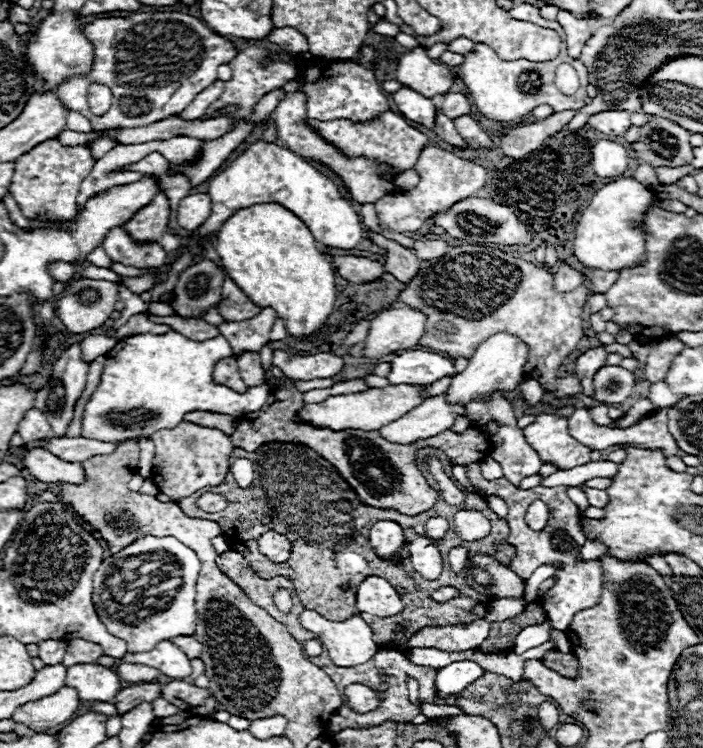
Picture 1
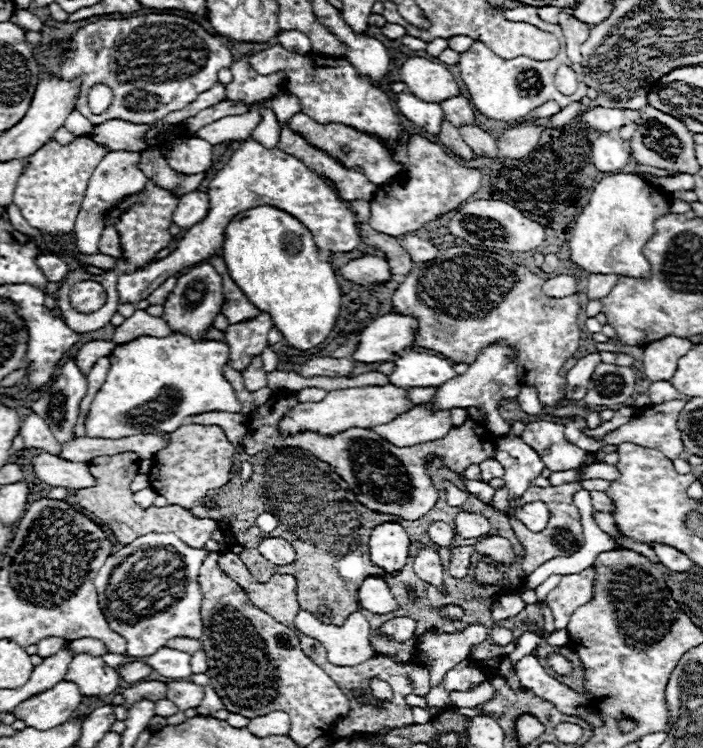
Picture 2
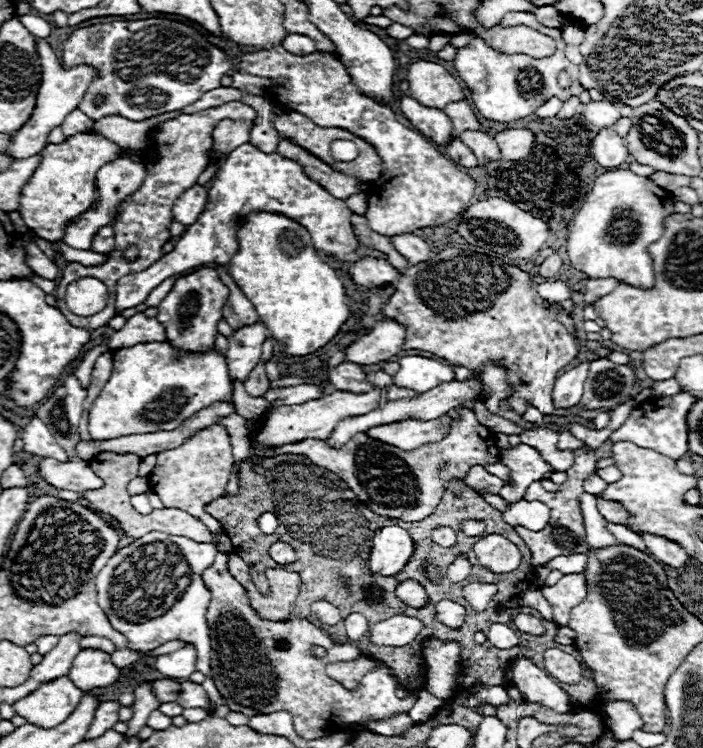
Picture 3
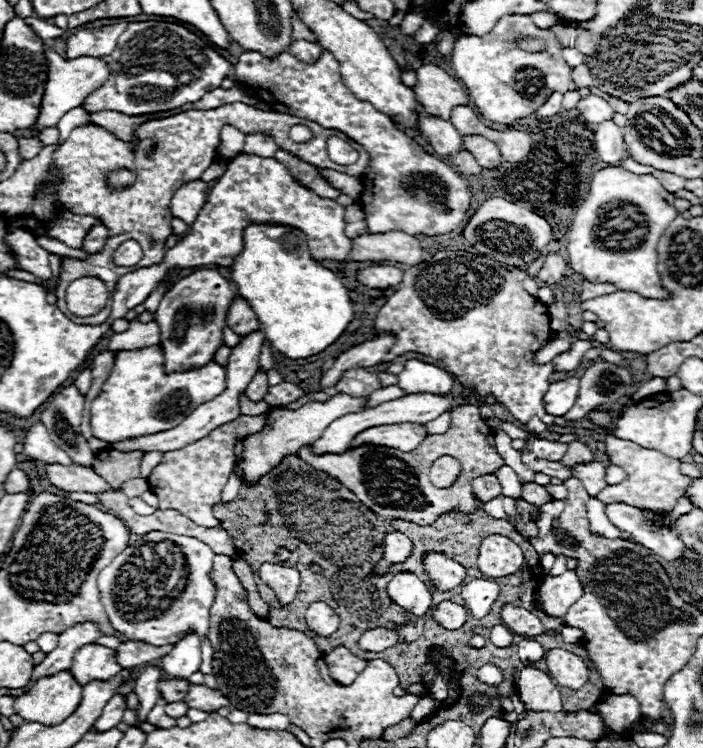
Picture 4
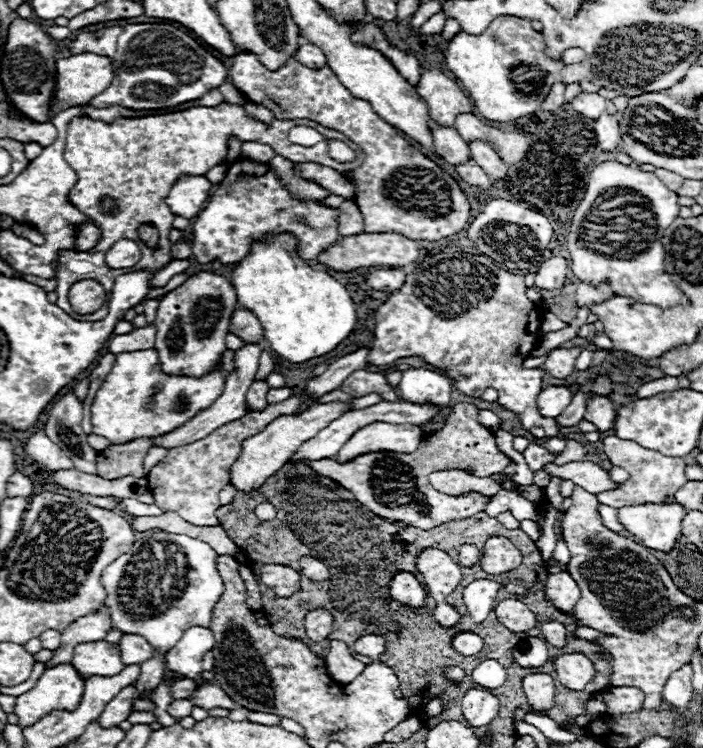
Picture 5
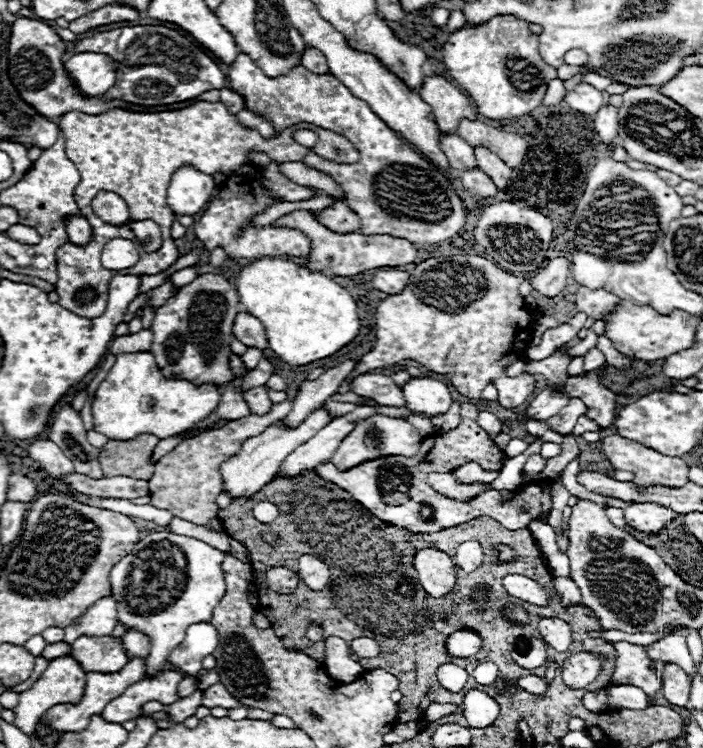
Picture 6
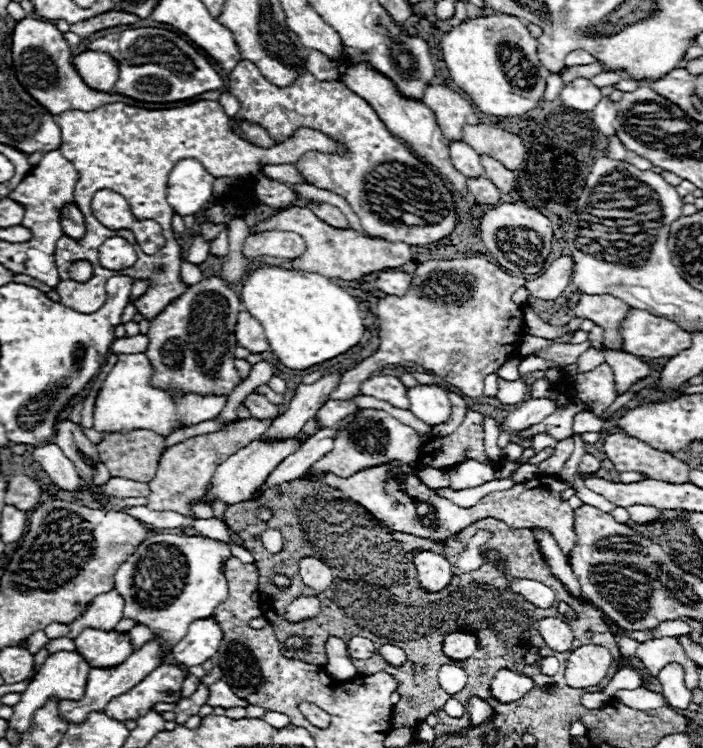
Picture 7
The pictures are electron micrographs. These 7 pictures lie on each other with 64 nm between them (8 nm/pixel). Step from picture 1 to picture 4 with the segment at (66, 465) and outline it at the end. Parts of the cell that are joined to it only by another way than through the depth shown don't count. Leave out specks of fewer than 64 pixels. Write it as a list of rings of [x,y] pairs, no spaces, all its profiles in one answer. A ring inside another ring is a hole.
[[[46,464],[46,474],[50,484],[54,484],[60,490],[66,492],[102,492],[108,490],[108,482],[102,480],[98,474],[94,474],[92,468],[72,464],[72,466],[62,466],[62,464]]]

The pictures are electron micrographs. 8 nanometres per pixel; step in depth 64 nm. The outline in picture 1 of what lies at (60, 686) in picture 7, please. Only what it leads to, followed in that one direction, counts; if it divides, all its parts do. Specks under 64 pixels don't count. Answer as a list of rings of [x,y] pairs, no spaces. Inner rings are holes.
[[[60,688],[56,694],[44,696],[36,702],[28,702],[18,712],[14,712],[12,720],[16,724],[24,724],[34,732],[46,732],[66,720],[76,712],[80,700],[74,688]]]

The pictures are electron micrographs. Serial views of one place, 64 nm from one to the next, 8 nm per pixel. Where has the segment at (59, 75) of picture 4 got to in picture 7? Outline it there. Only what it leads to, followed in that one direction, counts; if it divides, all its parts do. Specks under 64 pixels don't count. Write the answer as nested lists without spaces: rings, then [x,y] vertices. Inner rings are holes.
[[[80,52],[76,56],[76,72],[84,84],[98,92],[110,92],[118,80],[118,62],[106,52]]]

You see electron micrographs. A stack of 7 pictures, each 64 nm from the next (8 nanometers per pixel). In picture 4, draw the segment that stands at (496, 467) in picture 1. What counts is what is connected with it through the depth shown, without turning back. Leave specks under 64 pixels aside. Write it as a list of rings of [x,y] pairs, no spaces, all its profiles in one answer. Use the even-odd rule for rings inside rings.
[[[504,465],[494,473],[503,487],[503,495],[516,499],[521,498],[522,484],[511,467]]]

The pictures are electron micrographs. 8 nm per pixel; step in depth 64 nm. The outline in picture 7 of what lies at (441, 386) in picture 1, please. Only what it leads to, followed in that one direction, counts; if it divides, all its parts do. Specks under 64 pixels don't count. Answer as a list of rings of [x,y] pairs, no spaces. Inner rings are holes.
[[[328,400],[320,410],[318,410],[318,420],[322,428],[328,428],[330,424],[336,424],[342,420],[346,414],[354,412],[356,404],[352,400]]]

